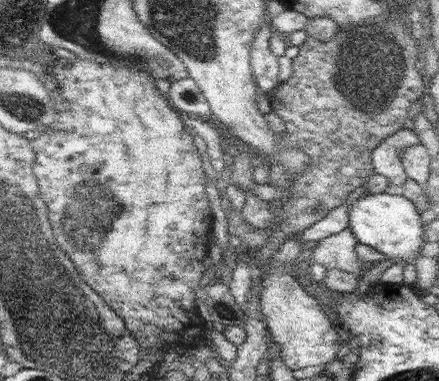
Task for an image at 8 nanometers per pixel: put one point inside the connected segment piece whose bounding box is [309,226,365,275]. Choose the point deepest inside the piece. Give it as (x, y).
(337, 251)

